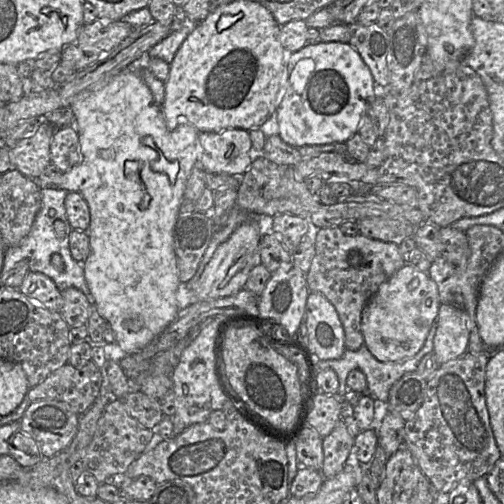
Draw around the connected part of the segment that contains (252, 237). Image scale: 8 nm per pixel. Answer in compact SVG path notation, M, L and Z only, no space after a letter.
M250 221L240 224L230 237L215 250L199 281L197 291L198 300L210 300L232 296L242 289L246 289L246 282L253 268L262 264L260 257L260 243L262 235L258 222Z

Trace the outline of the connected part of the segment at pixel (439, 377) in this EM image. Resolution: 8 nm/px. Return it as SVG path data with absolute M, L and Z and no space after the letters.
M466 352L442 364L428 379L424 402L404 429L404 444L438 494L449 493L460 482L485 476L502 455L487 408L485 383L489 355Z

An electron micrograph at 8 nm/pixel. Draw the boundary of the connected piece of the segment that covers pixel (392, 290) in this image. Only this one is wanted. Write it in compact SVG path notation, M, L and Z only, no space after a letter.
M406 263L384 281L362 312L365 345L381 362L414 357L423 347L441 305L438 286L426 272Z

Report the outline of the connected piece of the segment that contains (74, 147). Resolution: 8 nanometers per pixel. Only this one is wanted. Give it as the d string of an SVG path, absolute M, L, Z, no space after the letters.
M74 125L55 129L50 144L51 163L62 173L69 171L80 162L80 146Z

